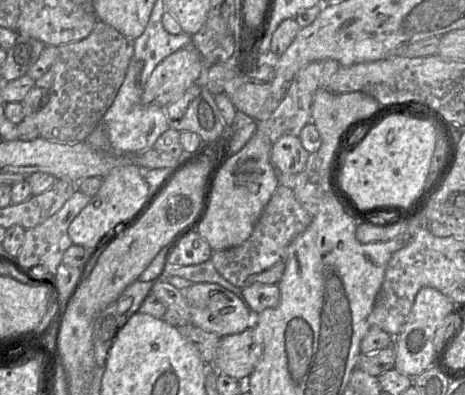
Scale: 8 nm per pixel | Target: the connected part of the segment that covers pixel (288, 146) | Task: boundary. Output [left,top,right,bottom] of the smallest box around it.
[270,135,310,174]

